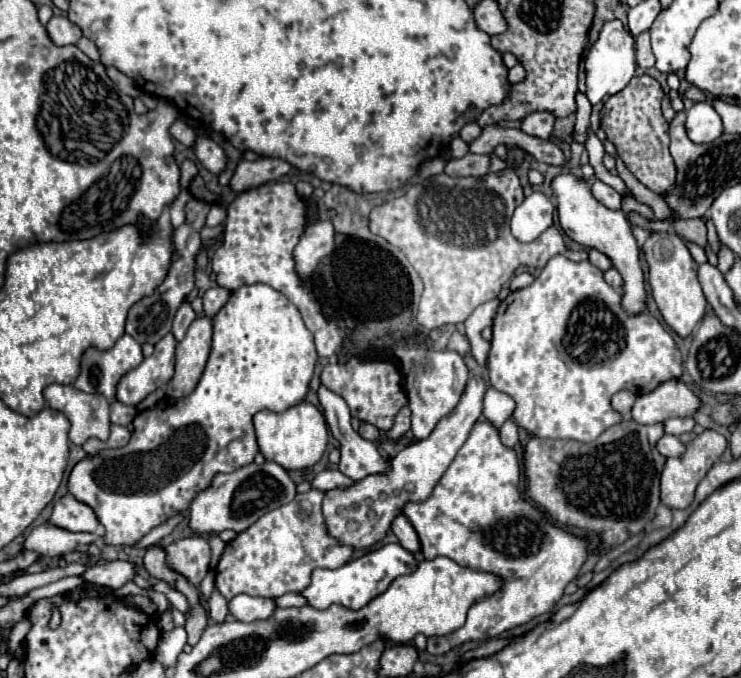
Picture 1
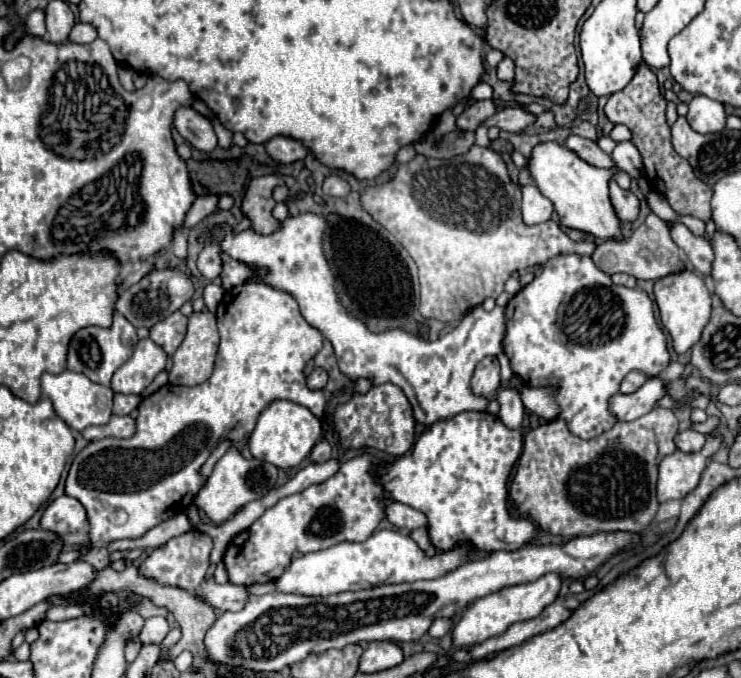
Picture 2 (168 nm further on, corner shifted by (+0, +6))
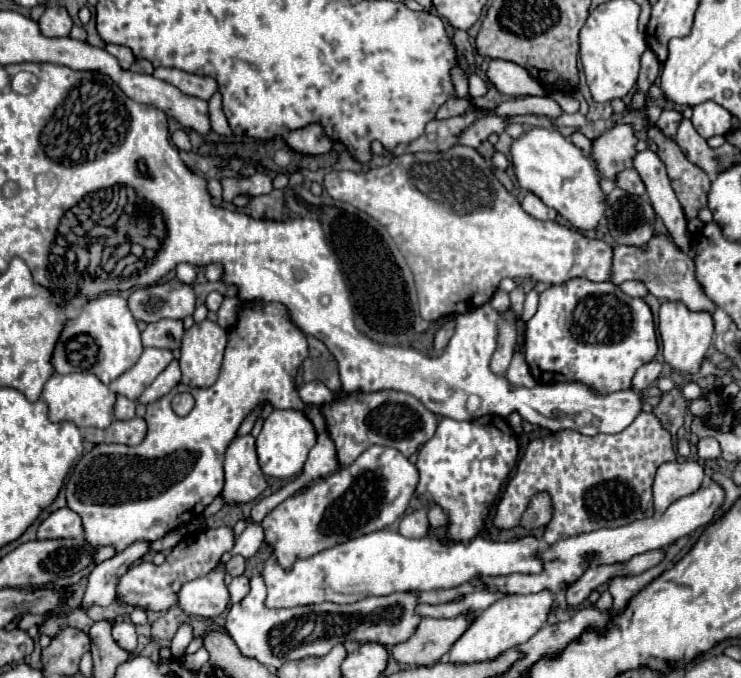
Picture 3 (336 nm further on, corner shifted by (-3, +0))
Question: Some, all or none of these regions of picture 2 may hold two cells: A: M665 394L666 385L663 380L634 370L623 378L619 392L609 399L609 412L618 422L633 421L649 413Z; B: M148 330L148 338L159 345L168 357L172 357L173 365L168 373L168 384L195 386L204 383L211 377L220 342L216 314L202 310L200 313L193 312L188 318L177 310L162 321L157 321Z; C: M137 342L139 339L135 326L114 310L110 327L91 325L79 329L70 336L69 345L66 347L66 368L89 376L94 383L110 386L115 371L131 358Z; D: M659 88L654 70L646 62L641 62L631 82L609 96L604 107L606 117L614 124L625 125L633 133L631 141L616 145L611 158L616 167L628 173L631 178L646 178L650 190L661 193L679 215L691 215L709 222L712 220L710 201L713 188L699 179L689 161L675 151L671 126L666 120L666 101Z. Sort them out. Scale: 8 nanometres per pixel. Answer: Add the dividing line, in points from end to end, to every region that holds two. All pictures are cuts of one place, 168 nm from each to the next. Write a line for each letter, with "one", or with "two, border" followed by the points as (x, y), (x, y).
A: two, border (649, 377), (640, 387), (632, 392), (619, 392)
B: two, border (188, 318), (184, 337), (172, 356)
C: one
D: two, border (632, 140), (643, 159), (643, 176)

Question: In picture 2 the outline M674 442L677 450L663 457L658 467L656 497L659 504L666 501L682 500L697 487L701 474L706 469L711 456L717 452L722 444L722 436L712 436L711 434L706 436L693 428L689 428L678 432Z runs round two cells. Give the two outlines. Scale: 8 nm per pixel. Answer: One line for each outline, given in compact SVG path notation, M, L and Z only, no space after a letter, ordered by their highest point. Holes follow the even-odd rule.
M693 428L678 432L675 437L675 446L677 450L685 453L697 453L705 446L707 436L703 433L698 433Z
M707 436L705 446L697 453L675 450L659 463L656 497L659 504L682 500L691 493L700 481L711 456L722 444L722 436Z

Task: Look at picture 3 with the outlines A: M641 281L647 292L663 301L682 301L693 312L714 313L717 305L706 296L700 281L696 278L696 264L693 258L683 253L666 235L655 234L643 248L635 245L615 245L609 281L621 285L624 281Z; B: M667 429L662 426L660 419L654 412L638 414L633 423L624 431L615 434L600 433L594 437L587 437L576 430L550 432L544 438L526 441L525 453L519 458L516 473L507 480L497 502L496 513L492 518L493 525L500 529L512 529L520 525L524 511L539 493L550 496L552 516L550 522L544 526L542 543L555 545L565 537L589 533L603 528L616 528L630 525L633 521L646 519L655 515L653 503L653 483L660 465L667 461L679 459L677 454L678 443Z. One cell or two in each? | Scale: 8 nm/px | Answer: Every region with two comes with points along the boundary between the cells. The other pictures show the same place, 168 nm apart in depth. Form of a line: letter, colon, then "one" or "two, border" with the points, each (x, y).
A: one
B: one

